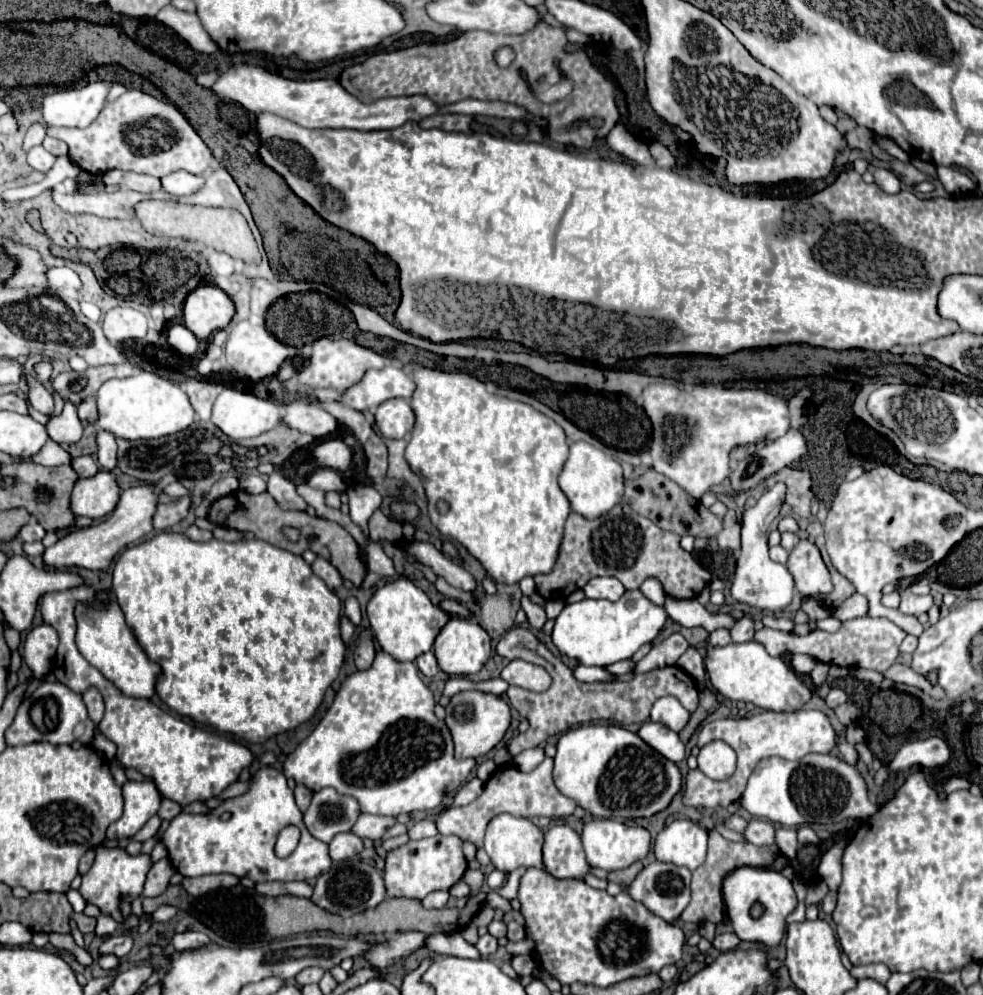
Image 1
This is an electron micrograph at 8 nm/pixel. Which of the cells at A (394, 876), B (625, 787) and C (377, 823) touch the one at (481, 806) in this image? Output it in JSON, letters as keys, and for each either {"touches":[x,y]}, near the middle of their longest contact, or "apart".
{"A":{"touches":[451,834]},"B":{"touches":[558,788]},"C":"apart"}

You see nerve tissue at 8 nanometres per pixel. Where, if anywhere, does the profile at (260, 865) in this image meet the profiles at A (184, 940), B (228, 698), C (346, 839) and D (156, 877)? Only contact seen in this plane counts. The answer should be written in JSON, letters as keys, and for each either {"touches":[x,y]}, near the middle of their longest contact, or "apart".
{"A":"apart","B":"apart","C":{"touches":[328,852]},"D":{"touches":[171,864]}}

